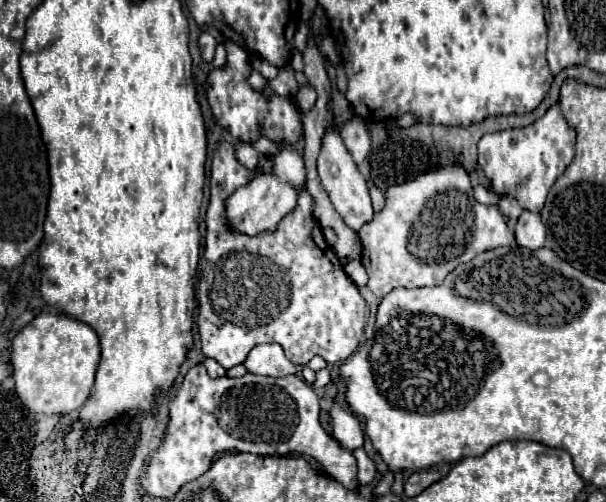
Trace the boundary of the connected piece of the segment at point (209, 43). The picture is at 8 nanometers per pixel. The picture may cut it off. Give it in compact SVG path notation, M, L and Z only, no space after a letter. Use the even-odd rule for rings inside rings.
M202 33L200 35L200 51L204 61L212 61L214 59L214 49L216 49L216 39L210 33Z

